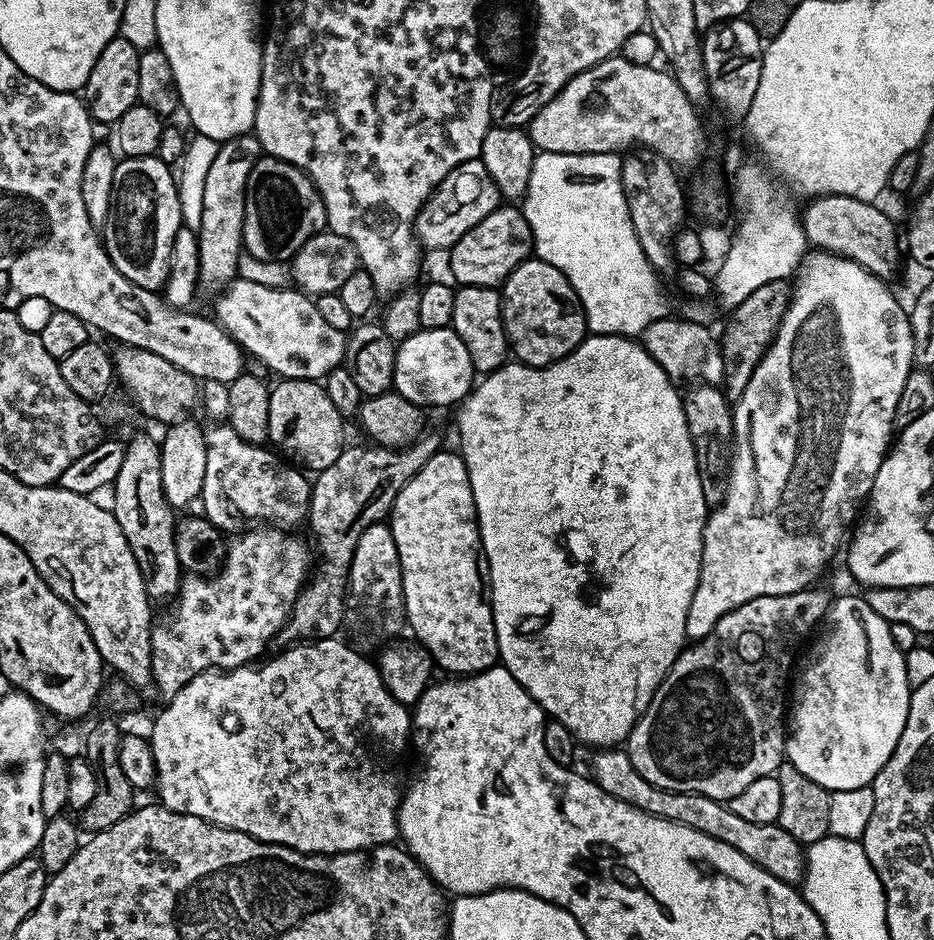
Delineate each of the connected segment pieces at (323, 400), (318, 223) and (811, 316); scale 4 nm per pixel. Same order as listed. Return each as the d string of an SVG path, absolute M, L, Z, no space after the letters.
M281 379L276 383L269 391L269 441L274 442L291 463L311 473L332 466L346 447L341 409L334 406L319 381Z
M261 155L246 186L243 251L262 262L291 261L310 237L325 231L327 222L326 206L311 178L290 162Z
M812 250L801 259L800 263L794 269L794 281L796 280L796 289L793 287L790 292L790 299L787 301L787 307L779 317L778 323L775 325L774 332L776 337L772 340L772 345L764 352L764 357L757 362L752 368L752 373L748 376L748 381L744 384L744 389L740 392L740 401L735 402L732 408L732 440L734 441L734 451L731 453L730 459L726 464L726 481L728 480L728 489L724 492L724 504L720 504L711 509L708 514L708 520L704 523L704 549L702 550L702 566L700 567L700 581L694 590L694 598L690 598L690 610L688 611L688 621L686 622L686 637L689 641L695 642L703 640L706 634L710 634L710 630L714 630L714 626L718 622L718 618L722 618L730 610L734 610L738 606L742 606L746 602L750 602L754 598L762 598L763 596L785 596L786 594L794 594L801 592L806 587L813 585L816 575L827 566L832 555L836 552L836 547L840 543L843 545L846 540L846 532L844 536L844 524L851 525L852 508L861 507L862 499L867 497L872 491L872 483L878 474L878 466L882 466L884 454L888 451L894 439L894 421L896 419L896 411L898 410L898 398L902 398L902 386L906 386L906 378L914 371L914 338L912 337L912 327L908 321L908 312L902 305L896 301L894 293L888 289L889 285L881 280L879 276L868 272L858 262L846 260L843 256L837 256L834 252L826 252L823 250Z

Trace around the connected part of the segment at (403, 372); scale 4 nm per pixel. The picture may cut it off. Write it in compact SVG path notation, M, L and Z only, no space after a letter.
M452 327L421 328L410 338L399 341L392 383L394 391L411 404L419 404L425 410L451 409L474 387L470 353Z

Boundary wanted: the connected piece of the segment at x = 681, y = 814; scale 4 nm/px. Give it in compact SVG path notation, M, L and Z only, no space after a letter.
M619 747L605 748L597 751L592 760L591 779L596 781L606 794L618 798L622 802L630 802L630 806L638 806L638 810L646 810L646 814L654 814L658 818L666 818L670 822L678 822L690 826L694 830L702 830L702 834L710 834L710 838L718 838L718 842L726 842L738 850L738 854L746 854L750 862L762 866L774 878L793 886L799 885L804 879L806 863L805 845L799 844L786 830L782 830L779 823L759 824L745 822L738 818L734 810L728 808L727 803L711 800L697 792L675 792L654 786L634 770L627 751Z

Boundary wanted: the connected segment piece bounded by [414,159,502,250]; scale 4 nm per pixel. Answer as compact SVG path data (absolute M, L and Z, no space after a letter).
M479 159L462 162L462 166L455 168L440 183L432 197L421 208L414 229L416 239L425 249L444 248L443 250L450 250L458 242L458 238L462 238L462 234L466 234L466 230L478 226L478 222L482 222L482 218L486 218L486 214L501 207L501 204L500 191L488 177L488 171L485 170L483 163Z

